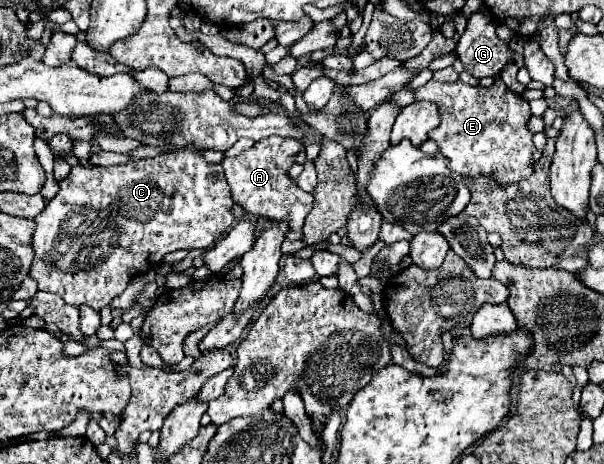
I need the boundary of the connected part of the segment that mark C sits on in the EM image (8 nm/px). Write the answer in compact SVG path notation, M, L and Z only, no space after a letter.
M177 149L173 153L167 155L157 155L153 159L139 159L139 161L129 161L127 165L115 165L115 167L83 167L77 165L71 169L69 177L59 181L59 193L47 203L47 207L35 217L35 233L33 233L33 251L35 251L35 259L29 271L29 277L37 281L39 291L49 291L59 295L65 303L73 305L73 307L81 307L87 305L95 311L101 311L103 307L107 307L111 303L111 299L119 293L125 291L127 283L145 273L153 263L161 263L161 259L167 253L179 251L179 249L209 249L213 247L221 237L225 237L225 233L231 229L233 225L233 215L231 215L231 207L233 207L233 199L229 193L229 185L225 185L225 175L221 173L221 165L215 163L207 163L201 153L191 151L191 149Z

